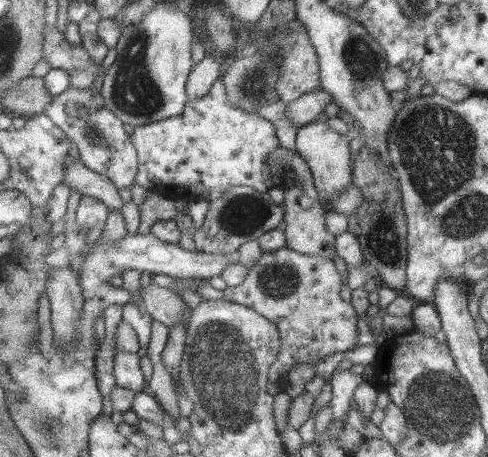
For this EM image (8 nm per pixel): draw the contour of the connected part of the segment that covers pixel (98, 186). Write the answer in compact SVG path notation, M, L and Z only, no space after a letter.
M67 156L67 180L64 182L83 196L92 196L110 208L123 208L119 188L110 178L91 170L80 158Z

